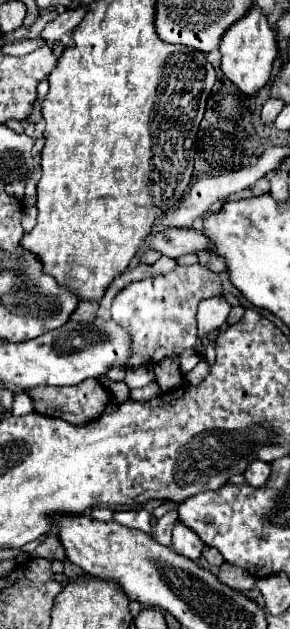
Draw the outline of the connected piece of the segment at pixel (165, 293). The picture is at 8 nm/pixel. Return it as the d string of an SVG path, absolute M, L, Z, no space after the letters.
M201 264L177 266L163 276L145 278L127 284L111 306L111 318L129 332L131 354L127 366L153 366L167 356L179 356L183 350L197 344L197 304L211 296L221 296L221 280L215 272L205 270Z

